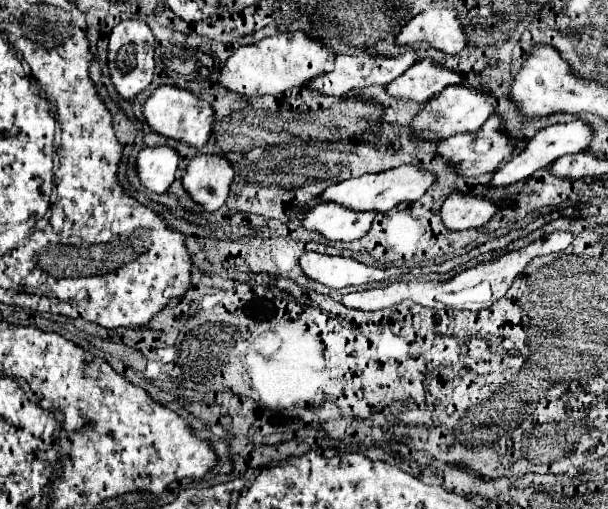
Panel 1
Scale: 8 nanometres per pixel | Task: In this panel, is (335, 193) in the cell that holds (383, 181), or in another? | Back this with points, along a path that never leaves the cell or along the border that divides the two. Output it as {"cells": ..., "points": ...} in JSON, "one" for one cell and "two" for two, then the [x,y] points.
{"cells":"one","points":[[359,189]]}

